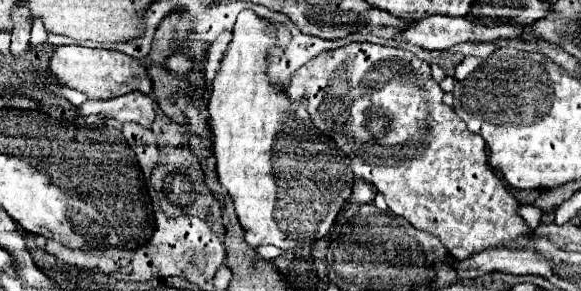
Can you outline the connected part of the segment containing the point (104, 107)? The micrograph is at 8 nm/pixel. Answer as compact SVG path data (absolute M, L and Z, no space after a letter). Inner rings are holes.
M127 93L117 99L107 99L107 101L87 101L85 105L79 107L79 115L105 115L117 121L131 121L139 123L141 127L151 127L155 119L155 103L149 95L143 93Z

